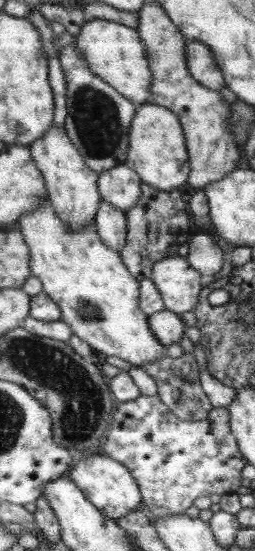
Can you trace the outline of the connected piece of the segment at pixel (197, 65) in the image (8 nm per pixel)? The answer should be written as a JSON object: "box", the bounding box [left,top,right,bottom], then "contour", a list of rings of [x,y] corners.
{"box":[185,41,226,91],"contour":[[[186,41],[185,56],[188,71],[198,83],[212,91],[220,91],[226,86],[224,73],[217,66],[214,53],[204,43]]]}

